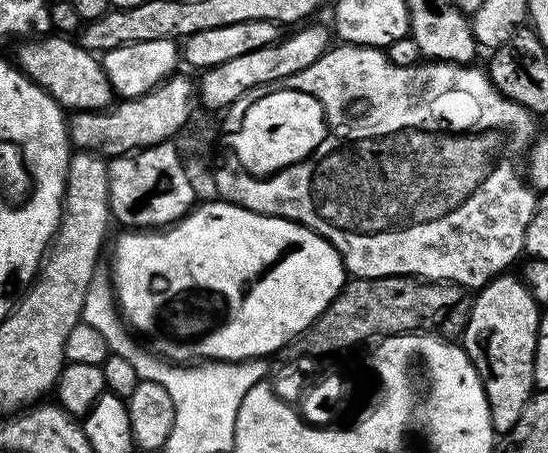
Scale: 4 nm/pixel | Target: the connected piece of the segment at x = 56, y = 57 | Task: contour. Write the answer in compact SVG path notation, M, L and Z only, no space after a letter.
M49 35L37 42L22 45L25 46L20 49L17 62L21 71L62 108L74 112L102 112L112 104L111 99L114 100L115 94L100 60L74 40L63 35Z

